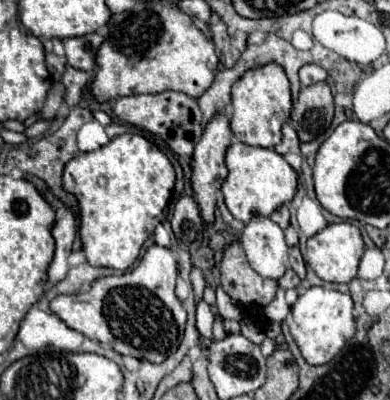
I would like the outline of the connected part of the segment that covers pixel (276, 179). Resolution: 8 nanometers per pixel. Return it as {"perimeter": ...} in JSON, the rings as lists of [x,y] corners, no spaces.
{"perimeter":[[[234,140],[226,150],[226,168],[228,176],[222,182],[222,194],[228,210],[236,220],[248,222],[248,218],[252,218],[252,210],[260,210],[260,214],[270,216],[272,210],[276,210],[276,206],[290,202],[296,194],[296,172],[274,150],[254,148]]]}

